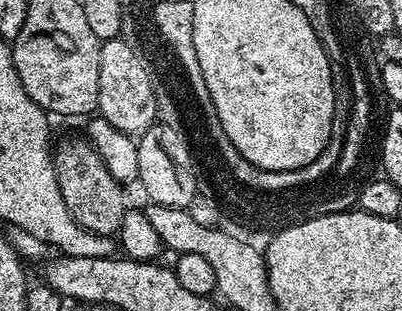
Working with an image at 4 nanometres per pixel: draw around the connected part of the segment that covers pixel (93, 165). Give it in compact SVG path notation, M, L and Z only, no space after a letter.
M86 139L67 140L60 148L54 149L53 163L57 174L57 186L61 186L61 198L65 198L69 214L73 214L75 221L86 232L114 237L121 226L125 209L125 188L115 181L113 174L109 174L109 166L105 166L97 149Z

